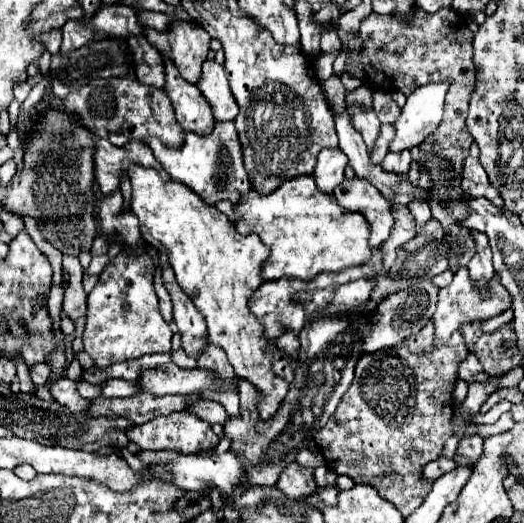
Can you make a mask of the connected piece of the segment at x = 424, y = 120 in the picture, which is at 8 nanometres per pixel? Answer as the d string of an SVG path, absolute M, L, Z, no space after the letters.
M441 80L421 86L407 98L407 104L401 108L401 116L393 124L397 134L395 140L389 144L391 152L419 146L429 134L437 130L443 118L443 102L447 88L449 82Z

